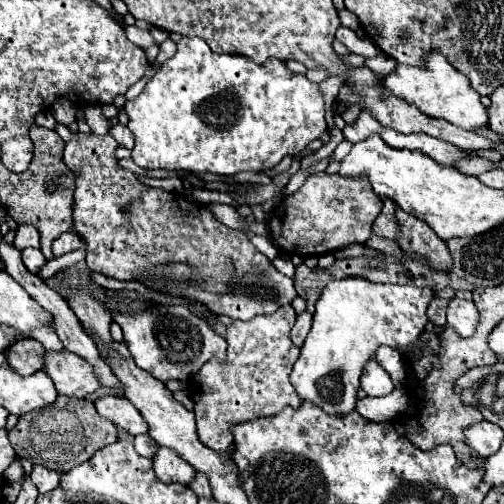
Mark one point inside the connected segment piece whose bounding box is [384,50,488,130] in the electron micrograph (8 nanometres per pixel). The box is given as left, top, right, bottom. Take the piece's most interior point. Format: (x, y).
(436, 89)

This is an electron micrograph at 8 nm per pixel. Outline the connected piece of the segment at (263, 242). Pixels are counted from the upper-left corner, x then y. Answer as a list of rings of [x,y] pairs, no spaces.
[[[248,232],[248,238],[250,238],[250,242],[252,242],[268,260],[274,260],[274,258],[278,256],[278,250],[276,250],[276,246],[270,242],[268,236],[256,236],[256,234]]]

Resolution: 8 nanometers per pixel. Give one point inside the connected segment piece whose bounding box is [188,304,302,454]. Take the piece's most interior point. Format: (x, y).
(253, 380)

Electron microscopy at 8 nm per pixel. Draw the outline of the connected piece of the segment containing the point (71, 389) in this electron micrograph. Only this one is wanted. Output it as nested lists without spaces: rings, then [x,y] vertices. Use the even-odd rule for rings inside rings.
[[[46,352],[44,372],[54,380],[58,394],[70,398],[88,398],[100,384],[94,368],[72,352]]]

